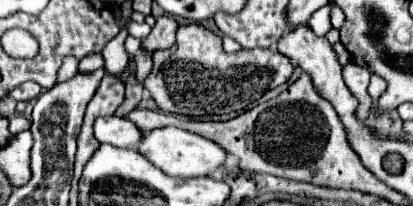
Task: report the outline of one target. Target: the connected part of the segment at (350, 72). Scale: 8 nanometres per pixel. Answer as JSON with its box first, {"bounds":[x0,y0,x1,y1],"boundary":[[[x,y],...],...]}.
{"bounds":[343,63,373,121],"boundary":[[[347,63],[343,67],[343,77],[345,77],[345,83],[351,89],[351,93],[359,99],[359,109],[357,109],[359,121],[367,121],[367,111],[373,105],[373,99],[367,93],[367,85],[369,85],[371,73],[365,67],[361,67],[361,65]]]}

